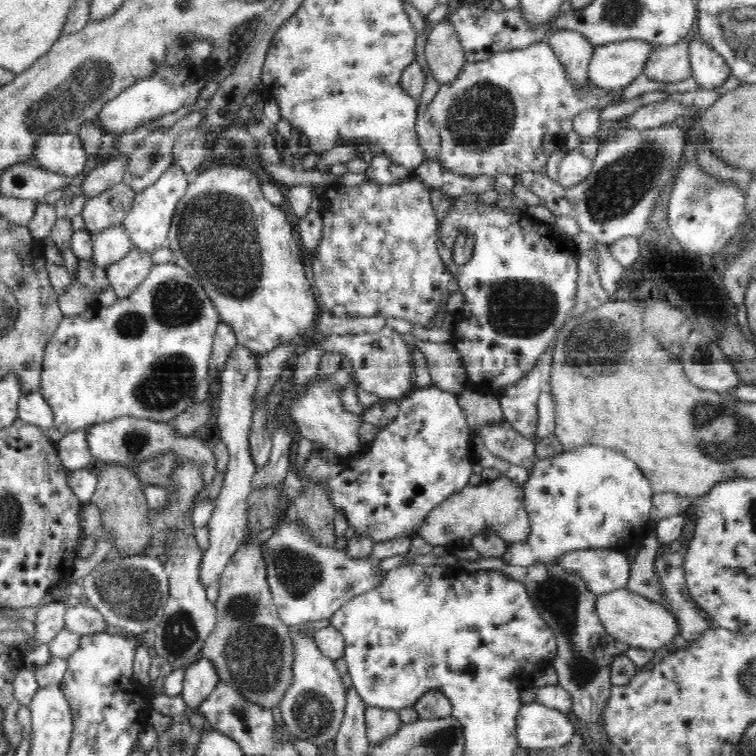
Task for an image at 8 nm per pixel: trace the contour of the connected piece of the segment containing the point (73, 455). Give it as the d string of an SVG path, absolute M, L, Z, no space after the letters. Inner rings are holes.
M87 428L78 429L62 435L55 444L60 463L70 472L84 470L92 462L86 440Z

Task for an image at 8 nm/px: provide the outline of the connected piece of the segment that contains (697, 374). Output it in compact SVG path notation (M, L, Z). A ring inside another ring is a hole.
M681 358L685 374L690 382L705 391L728 391L740 385L736 374L736 365L728 362L712 362L712 364L690 364Z

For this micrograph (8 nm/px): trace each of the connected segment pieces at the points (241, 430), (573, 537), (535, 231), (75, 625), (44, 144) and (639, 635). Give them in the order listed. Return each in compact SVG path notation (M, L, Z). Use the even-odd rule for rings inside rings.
M238 343L231 352L229 359L220 369L220 380L217 384L218 414L217 425L220 440L224 441L229 450L228 470L224 473L224 485L218 498L210 522L209 546L202 555L198 574L200 583L205 588L218 583L224 567L230 562L232 555L243 544L248 534L248 496L252 490L252 478L256 474L256 465L249 448L249 436L253 422L255 402L253 400L259 383L260 356Z
M592 445L538 460L523 490L531 531L524 542L508 545L502 556L505 563L516 566L552 563L571 550L614 548L616 544L626 542L628 534L642 530L642 524L636 524L636 520L650 512L655 494L648 478L632 460L610 448Z
M472 194L464 195L464 198L458 198L454 202L454 208L447 212L446 220L444 224L440 226L440 236L446 236L450 240L437 240L438 243L438 253L444 266L450 274L452 274L454 281L458 284L458 289L464 296L464 303L462 309L462 316L464 319L462 321L462 326L458 326L454 331L452 331L452 342L455 349L458 351L461 365L465 368L467 374L467 380L469 386L474 386L471 390L482 392L490 392L490 390L496 390L497 393L502 389L512 384L516 384L518 380L524 378L533 368L544 360L545 356L550 351L551 342L555 340L556 335L562 330L564 323L569 317L570 309L574 306L576 298L576 285L577 285L577 272L578 272L578 261L577 256L579 254L576 250L576 246L571 242L571 239L565 235L557 234L547 225L542 225L538 223L529 213L524 214L524 212L508 212L506 208L496 208L496 206L490 206L490 204L474 202L474 196ZM462 230L470 230L476 238L476 248L474 248L474 256L470 258L470 262L465 264L456 264L454 259L452 259L452 246L454 246L454 238L462 232Z
M82 601L66 608L63 628L82 636L106 631L106 623L98 609Z
M62 133L42 135L36 140L34 157L38 161L38 167L72 178L80 174L87 164L87 150L81 144L78 133Z
M626 589L614 590L604 596L598 596L595 611L608 634L620 642L628 643L629 647L655 652L659 648L668 648L674 636L682 632L672 611L656 601L648 600Z

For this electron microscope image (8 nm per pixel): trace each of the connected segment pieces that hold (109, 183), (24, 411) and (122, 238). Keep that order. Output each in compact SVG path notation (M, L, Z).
M120 154L117 159L104 160L84 177L80 184L80 192L89 199L122 182L129 165L128 161L129 155L124 154Z
M38 391L29 392L26 395L21 393L17 402L17 416L20 420L38 426L44 430L52 429L55 423L51 405L47 403L42 393Z
M122 224L91 233L91 241L93 252L90 259L96 266L105 268L122 260L134 248Z

